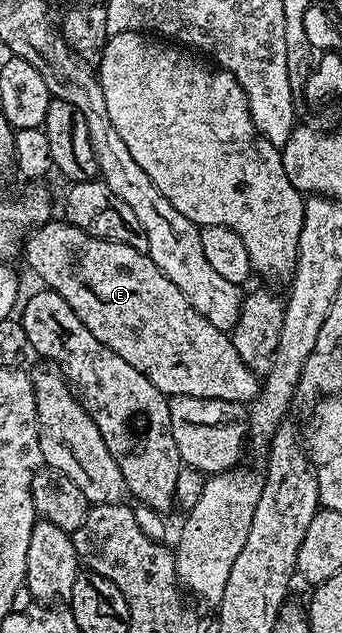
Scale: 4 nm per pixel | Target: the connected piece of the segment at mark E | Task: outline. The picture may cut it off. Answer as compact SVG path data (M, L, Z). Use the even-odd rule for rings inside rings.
M52 220L26 235L26 258L40 283L57 292L105 348L133 364L162 394L240 404L250 404L259 395L260 379L233 348L230 333L213 328L153 264L150 254L89 236L66 220Z

